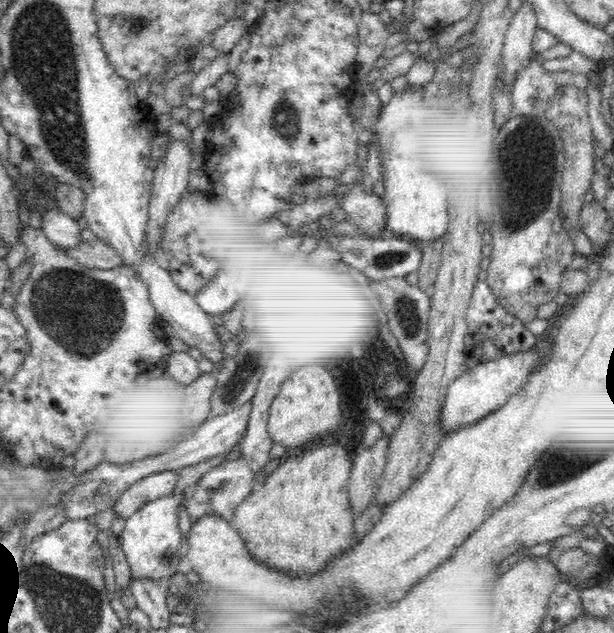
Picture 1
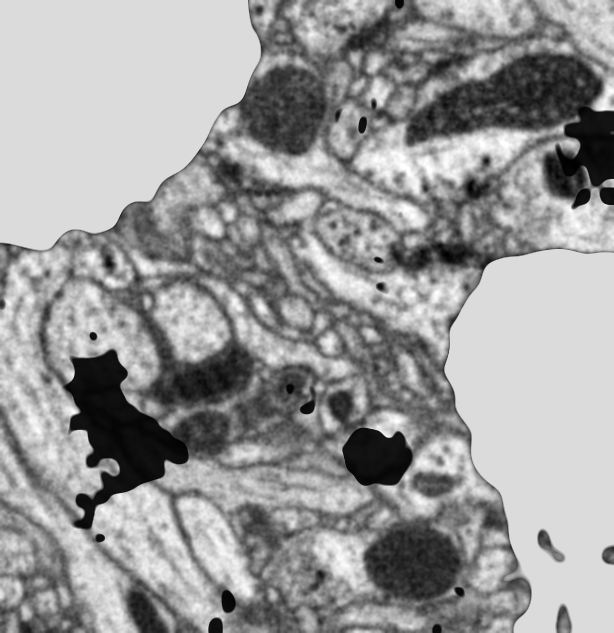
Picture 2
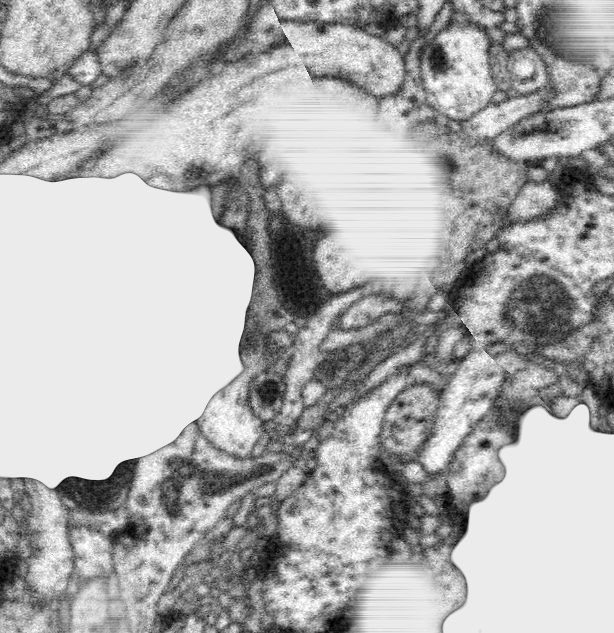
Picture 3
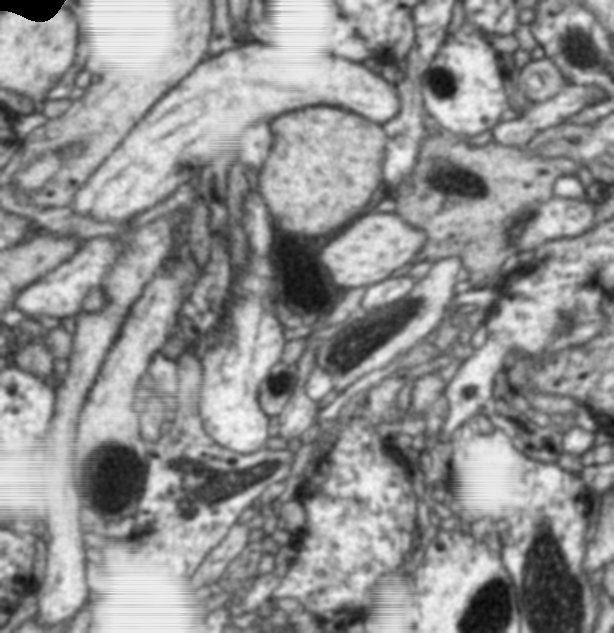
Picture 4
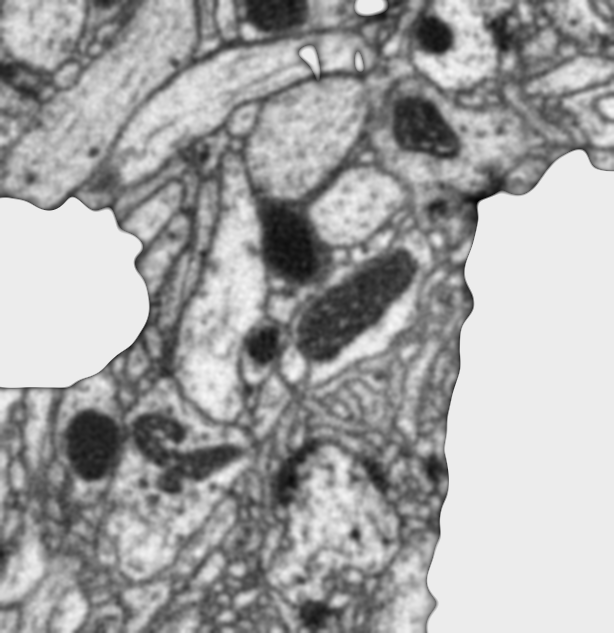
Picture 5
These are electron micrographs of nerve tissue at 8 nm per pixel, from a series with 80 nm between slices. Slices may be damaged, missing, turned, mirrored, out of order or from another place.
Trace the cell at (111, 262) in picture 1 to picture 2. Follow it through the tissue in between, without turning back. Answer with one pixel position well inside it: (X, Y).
(348, 129)

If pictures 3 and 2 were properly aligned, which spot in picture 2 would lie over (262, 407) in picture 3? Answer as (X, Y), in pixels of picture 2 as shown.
(354, 403)

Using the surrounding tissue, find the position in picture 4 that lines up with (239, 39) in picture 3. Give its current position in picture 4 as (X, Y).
(211, 35)

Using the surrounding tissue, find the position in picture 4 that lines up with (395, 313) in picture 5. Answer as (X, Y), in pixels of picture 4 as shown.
(416, 335)

